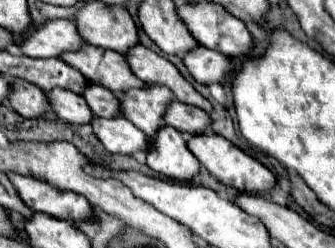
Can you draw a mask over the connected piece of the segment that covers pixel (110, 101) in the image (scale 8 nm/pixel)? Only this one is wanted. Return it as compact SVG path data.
M88 85L84 91L84 99L88 103L88 107L92 107L92 111L98 117L104 119L114 119L114 117L124 117L120 111L120 99L116 95L112 95L112 91L108 91L106 87L100 85Z

